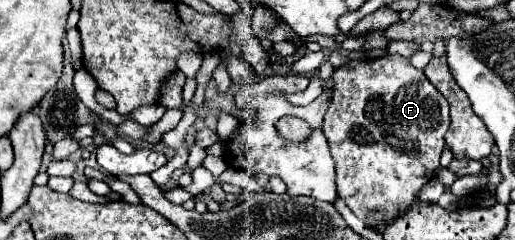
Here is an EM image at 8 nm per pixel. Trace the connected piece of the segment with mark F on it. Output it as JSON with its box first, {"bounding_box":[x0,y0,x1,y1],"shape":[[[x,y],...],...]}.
{"bounding_box":[323,54,449,224],"shape":[[[387,54],[373,62],[351,60],[345,66],[335,68],[333,82],[335,90],[325,114],[323,132],[337,170],[337,194],[359,220],[379,212],[381,222],[387,224],[405,206],[409,208],[413,204],[419,190],[439,170],[439,158],[445,146],[443,136],[449,128],[449,104],[443,94],[431,86],[423,70],[415,68],[409,58],[399,54]]]}

